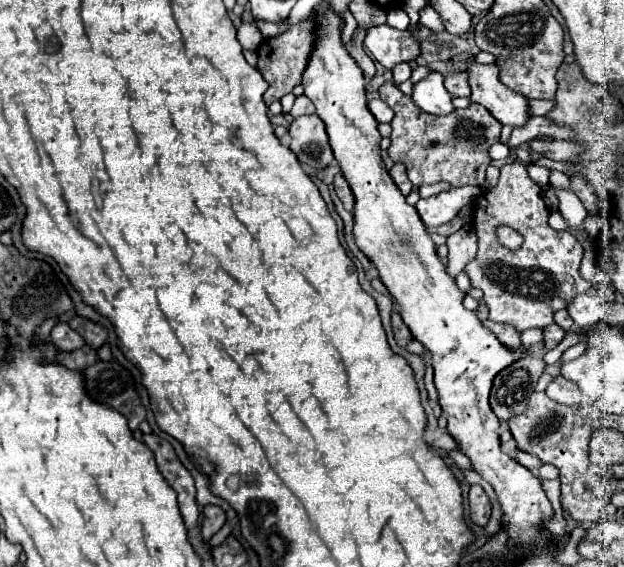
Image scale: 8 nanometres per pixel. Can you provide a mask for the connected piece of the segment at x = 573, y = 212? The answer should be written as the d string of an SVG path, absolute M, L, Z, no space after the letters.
M554 187L554 193L560 201L560 213L564 215L566 223L568 223L568 229L576 231L578 235L586 235L586 231L582 229L582 221L586 219L588 213L586 213L584 205L580 203L580 199L574 193L570 193L566 189L560 189L560 187Z

